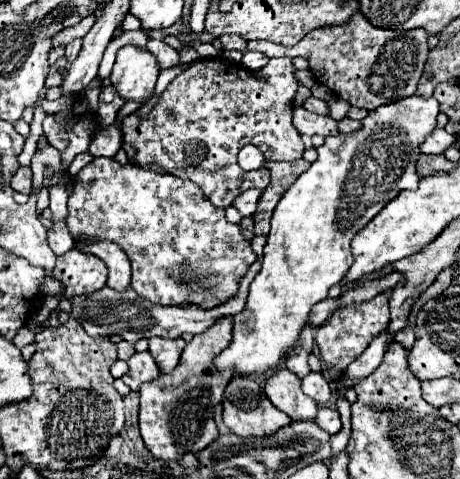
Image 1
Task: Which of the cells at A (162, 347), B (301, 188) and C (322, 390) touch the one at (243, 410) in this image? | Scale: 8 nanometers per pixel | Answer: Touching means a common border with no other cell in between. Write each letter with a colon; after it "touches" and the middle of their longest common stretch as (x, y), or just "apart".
A: apart
B: touches (246, 376)
C: apart

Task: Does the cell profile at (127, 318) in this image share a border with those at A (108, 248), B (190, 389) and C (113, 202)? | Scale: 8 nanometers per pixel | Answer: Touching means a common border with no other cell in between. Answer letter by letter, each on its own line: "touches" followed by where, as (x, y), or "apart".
A: touches (116, 289)
B: touches (212, 323)
C: touches (188, 304)

